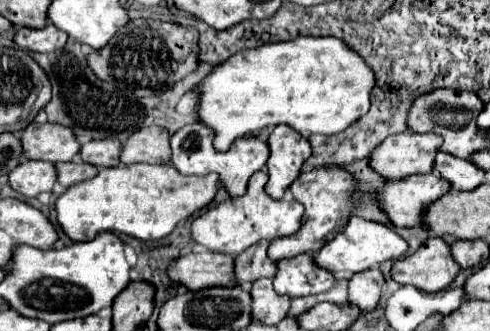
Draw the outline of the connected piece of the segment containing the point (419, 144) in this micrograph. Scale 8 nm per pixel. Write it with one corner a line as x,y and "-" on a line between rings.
399,133
387,137
371,155
371,167
387,179
431,173
443,139
435,133

